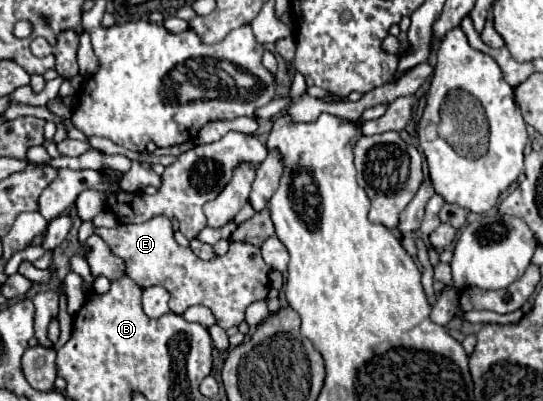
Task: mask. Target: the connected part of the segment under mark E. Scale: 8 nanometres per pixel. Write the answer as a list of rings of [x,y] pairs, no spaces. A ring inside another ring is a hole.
[[[156,216],[142,224],[120,224],[118,228],[96,228],[96,234],[108,244],[110,252],[124,260],[126,276],[130,276],[140,288],[148,286],[164,286],[170,292],[170,310],[174,314],[182,314],[186,308],[200,304],[212,310],[218,320],[218,326],[228,330],[238,326],[244,320],[244,310],[258,300],[266,300],[268,296],[268,272],[270,266],[262,260],[260,248],[248,242],[230,242],[230,250],[224,256],[214,256],[212,260],[198,258],[188,246],[180,246],[172,236],[172,226],[166,216]]]

